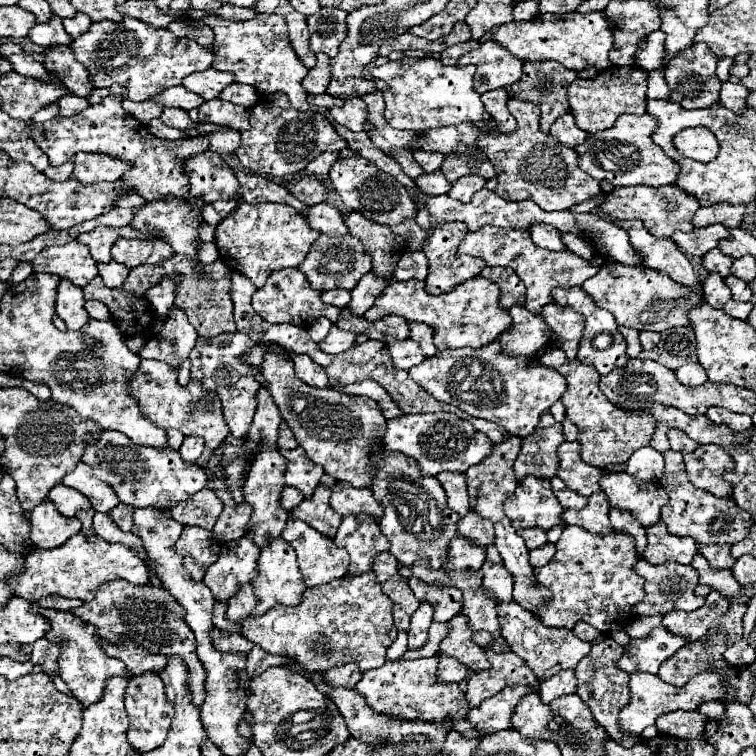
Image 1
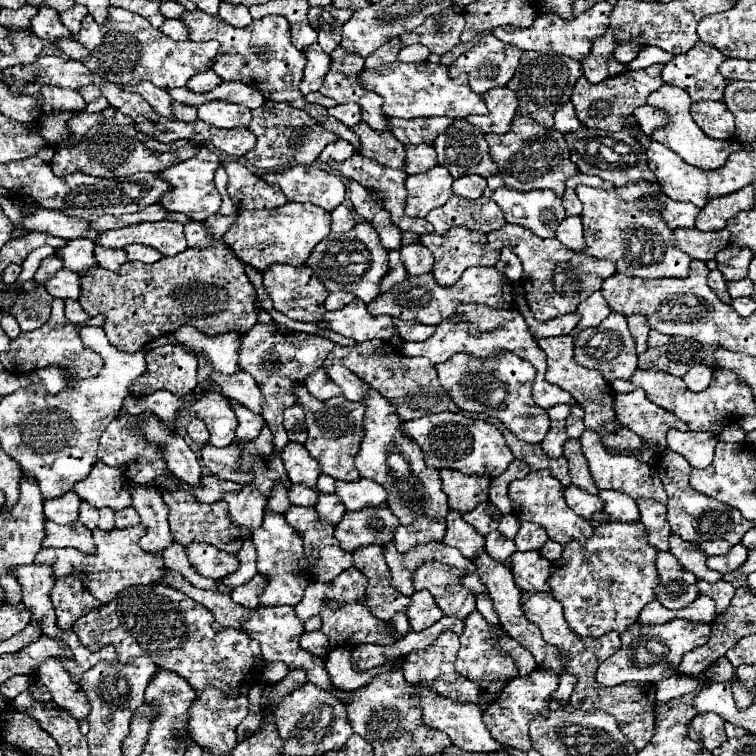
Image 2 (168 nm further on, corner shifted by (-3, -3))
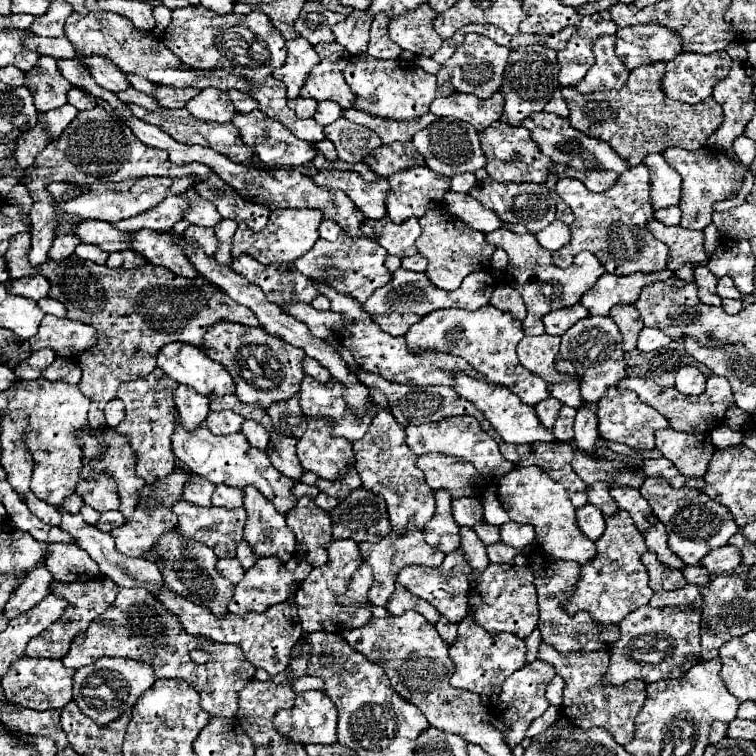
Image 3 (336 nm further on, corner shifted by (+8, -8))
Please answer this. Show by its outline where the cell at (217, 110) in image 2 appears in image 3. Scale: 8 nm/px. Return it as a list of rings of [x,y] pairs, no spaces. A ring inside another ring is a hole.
[[[204,88],[196,98],[186,104],[186,108],[194,118],[206,122],[230,122],[236,114],[228,92],[218,88]]]

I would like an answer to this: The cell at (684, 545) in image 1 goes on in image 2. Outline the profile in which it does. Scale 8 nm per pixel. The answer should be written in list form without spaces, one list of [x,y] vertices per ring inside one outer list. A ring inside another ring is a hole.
[[[641,499],[637,505],[641,511],[641,523],[647,529],[647,543],[651,543],[657,551],[669,551],[671,529],[665,519],[667,507],[649,499]]]

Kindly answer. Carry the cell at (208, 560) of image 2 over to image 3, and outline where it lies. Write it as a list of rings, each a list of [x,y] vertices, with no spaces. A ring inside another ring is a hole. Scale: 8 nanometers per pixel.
[[[224,558],[224,560],[218,560],[218,572],[228,578],[232,584],[238,584],[240,578],[244,576],[244,568],[240,566],[240,562],[236,558]]]

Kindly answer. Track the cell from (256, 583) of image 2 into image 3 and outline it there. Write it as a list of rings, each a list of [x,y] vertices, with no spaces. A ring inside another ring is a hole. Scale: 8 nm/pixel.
[[[258,558],[256,564],[246,570],[228,610],[232,614],[264,612],[274,604],[284,602],[298,590],[296,578],[286,570],[280,558]]]

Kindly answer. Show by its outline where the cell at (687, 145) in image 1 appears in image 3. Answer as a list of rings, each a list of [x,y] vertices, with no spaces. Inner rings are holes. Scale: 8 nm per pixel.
[[[666,148],[662,152],[666,162],[682,176],[682,200],[680,200],[680,210],[682,210],[682,222],[680,226],[688,230],[704,230],[712,222],[712,206],[720,200],[732,198],[740,192],[742,182],[744,182],[744,166],[738,164],[734,166],[732,160],[716,148],[700,148],[694,152],[682,150],[682,148]]]

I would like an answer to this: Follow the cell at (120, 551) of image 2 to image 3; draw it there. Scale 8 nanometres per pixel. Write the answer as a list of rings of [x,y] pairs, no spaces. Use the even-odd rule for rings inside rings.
[[[176,468],[172,470],[172,474],[168,474],[168,478],[164,478],[164,482],[160,482],[160,486],[156,486],[156,490],[152,490],[152,486],[144,484],[144,488],[140,490],[140,500],[138,506],[134,510],[132,516],[126,518],[126,524],[112,530],[112,536],[116,540],[116,548],[122,554],[140,558],[144,552],[148,552],[152,548],[152,544],[170,528],[176,526],[176,514],[172,514],[172,504],[176,504],[176,498],[182,498],[184,486],[190,482],[190,472],[184,468]]]

